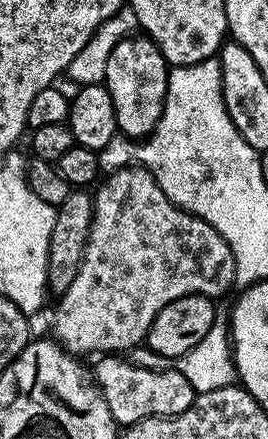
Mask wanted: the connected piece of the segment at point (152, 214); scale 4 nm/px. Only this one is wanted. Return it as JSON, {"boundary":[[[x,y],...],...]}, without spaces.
{"boundary":[[[128,167],[106,174],[98,182],[93,198],[94,213],[81,271],[77,271],[77,279],[73,279],[69,291],[58,298],[59,306],[55,309],[53,337],[67,352],[119,355],[124,352],[122,349],[142,346],[153,319],[166,305],[194,293],[219,299],[237,281],[235,260],[225,239],[221,239],[215,228],[200,217],[176,207],[165,191],[157,187],[157,181],[147,169]]]}

